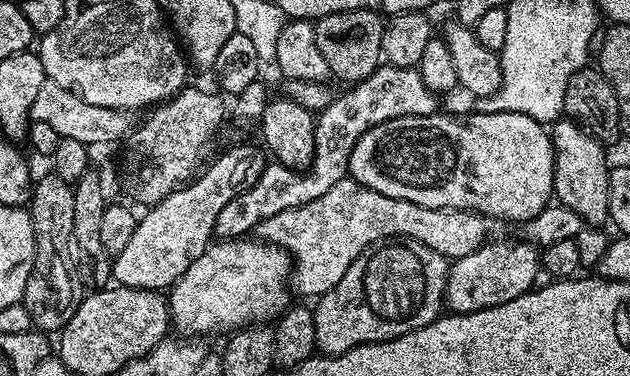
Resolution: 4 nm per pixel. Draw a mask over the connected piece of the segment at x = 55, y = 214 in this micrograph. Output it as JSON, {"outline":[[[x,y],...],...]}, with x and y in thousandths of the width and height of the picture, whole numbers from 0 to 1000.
{"outline":[[[76,457],[71,473],[59,471],[51,497],[48,566],[57,620],[57,678],[35,801],[48,830],[52,870],[70,883],[94,883],[111,840],[117,840],[137,779],[121,710],[124,649],[117,641],[116,487],[98,479],[87,457]]]}

